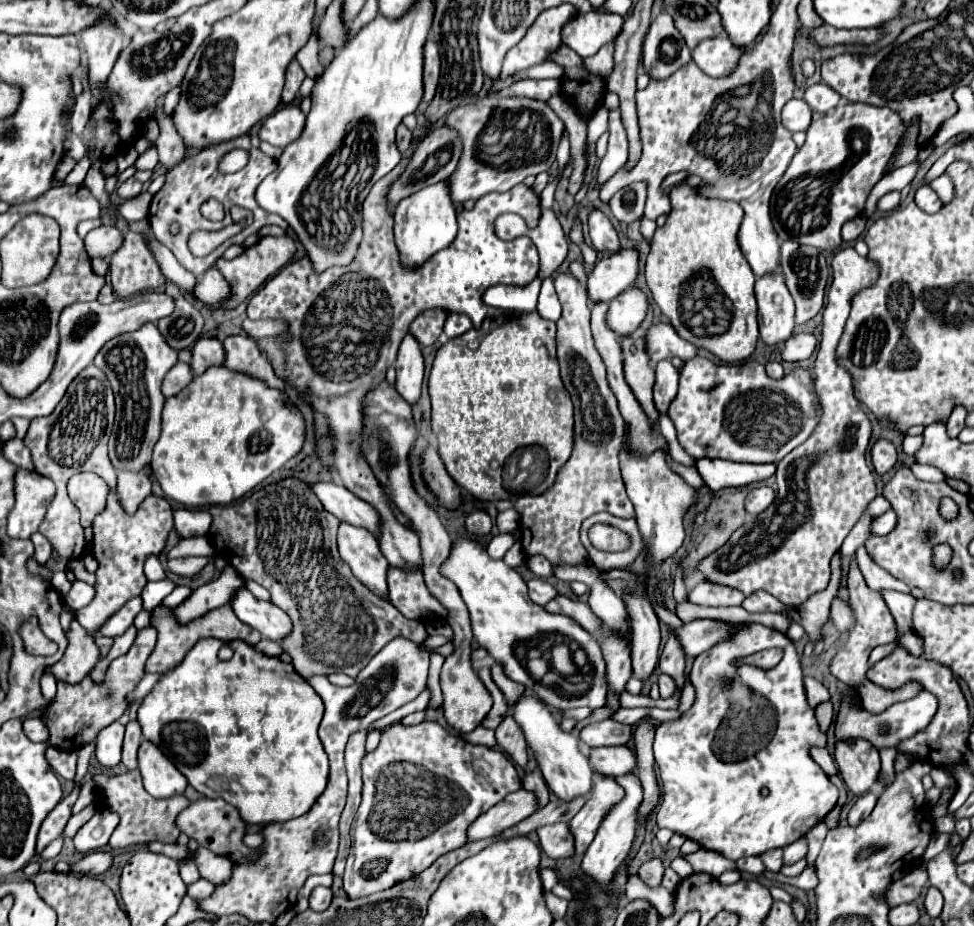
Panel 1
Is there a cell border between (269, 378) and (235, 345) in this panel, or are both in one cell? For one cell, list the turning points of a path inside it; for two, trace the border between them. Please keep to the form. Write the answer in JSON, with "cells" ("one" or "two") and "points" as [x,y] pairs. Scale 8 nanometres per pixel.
{"cells":"one","points":[[246,365]]}

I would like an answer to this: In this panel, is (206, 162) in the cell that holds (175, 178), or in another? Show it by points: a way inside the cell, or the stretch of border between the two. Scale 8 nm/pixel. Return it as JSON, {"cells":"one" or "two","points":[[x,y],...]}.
{"cells":"one","points":[[190,170]]}

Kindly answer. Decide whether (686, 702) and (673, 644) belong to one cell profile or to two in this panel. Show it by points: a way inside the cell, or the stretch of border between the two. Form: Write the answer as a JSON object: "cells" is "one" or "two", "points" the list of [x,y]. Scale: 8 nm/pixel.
{"cells":"two","points":[[680,691],[684,688],[685,684],[685,671],[688,657]]}

